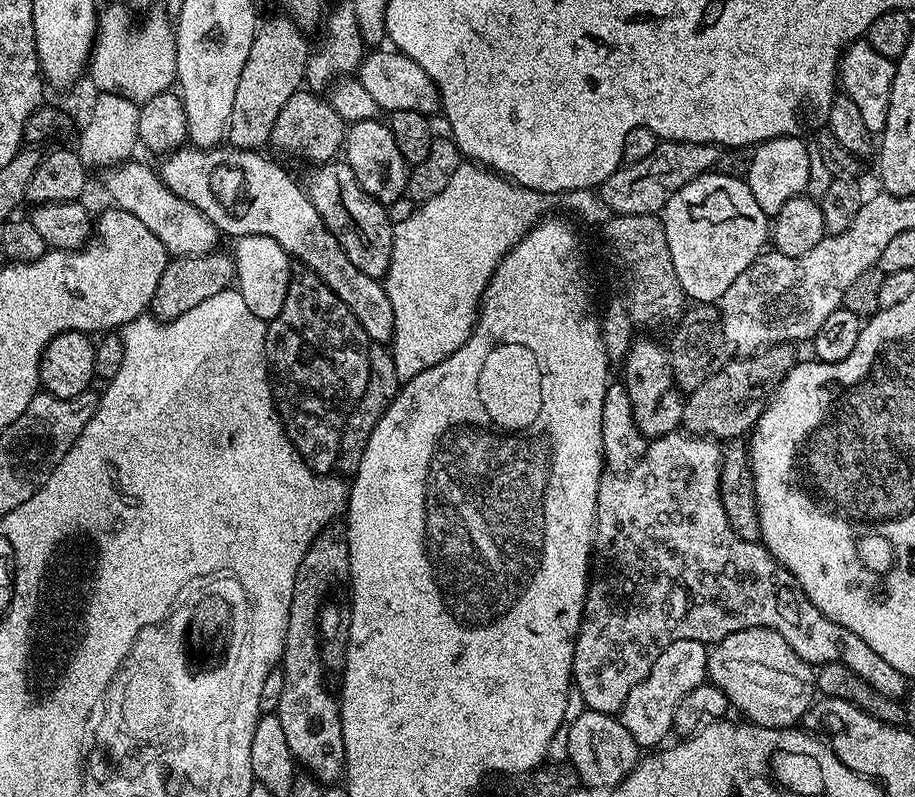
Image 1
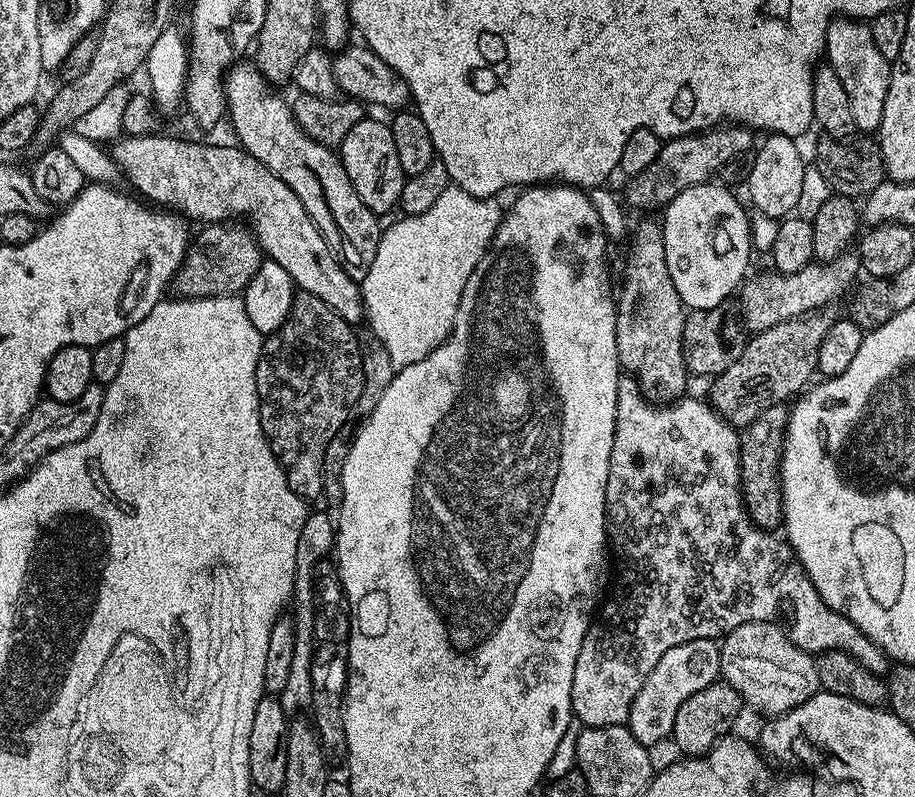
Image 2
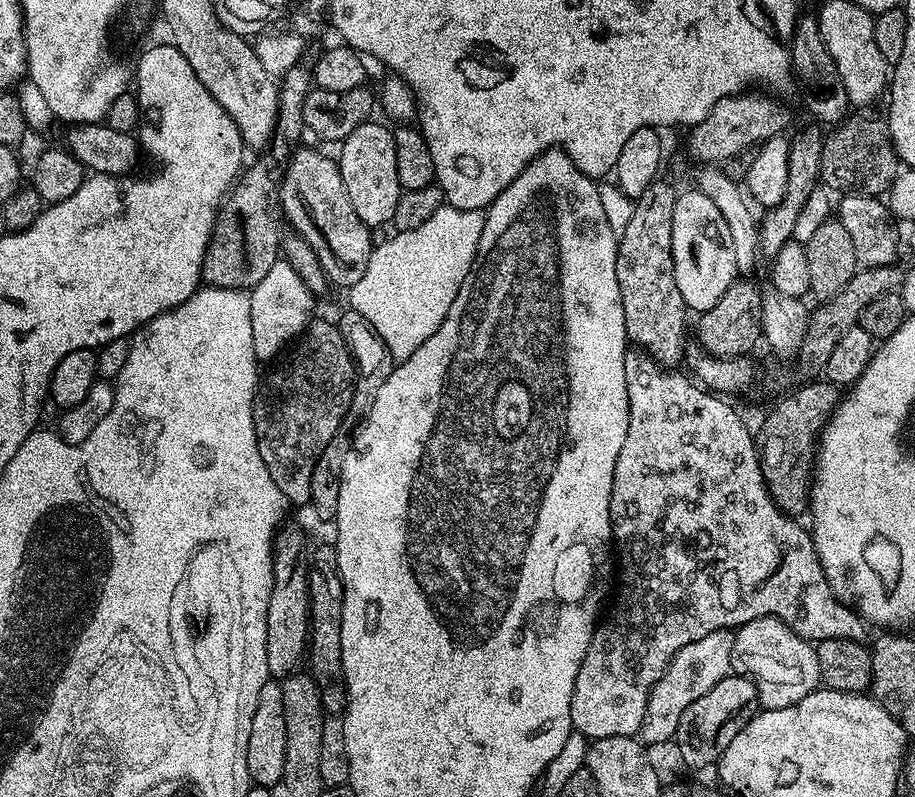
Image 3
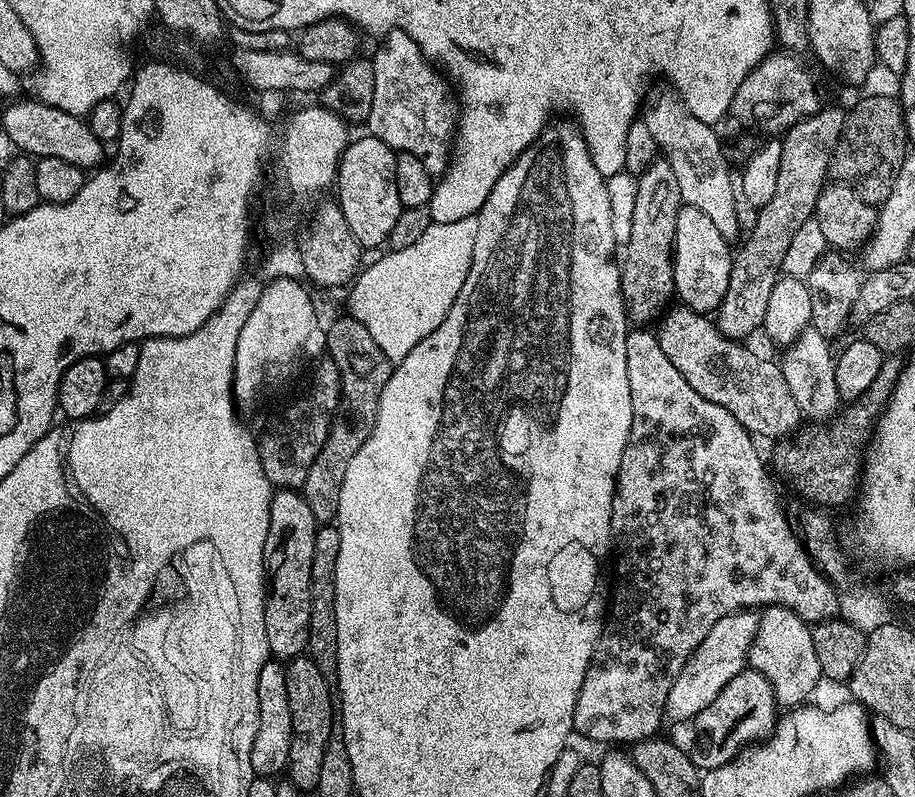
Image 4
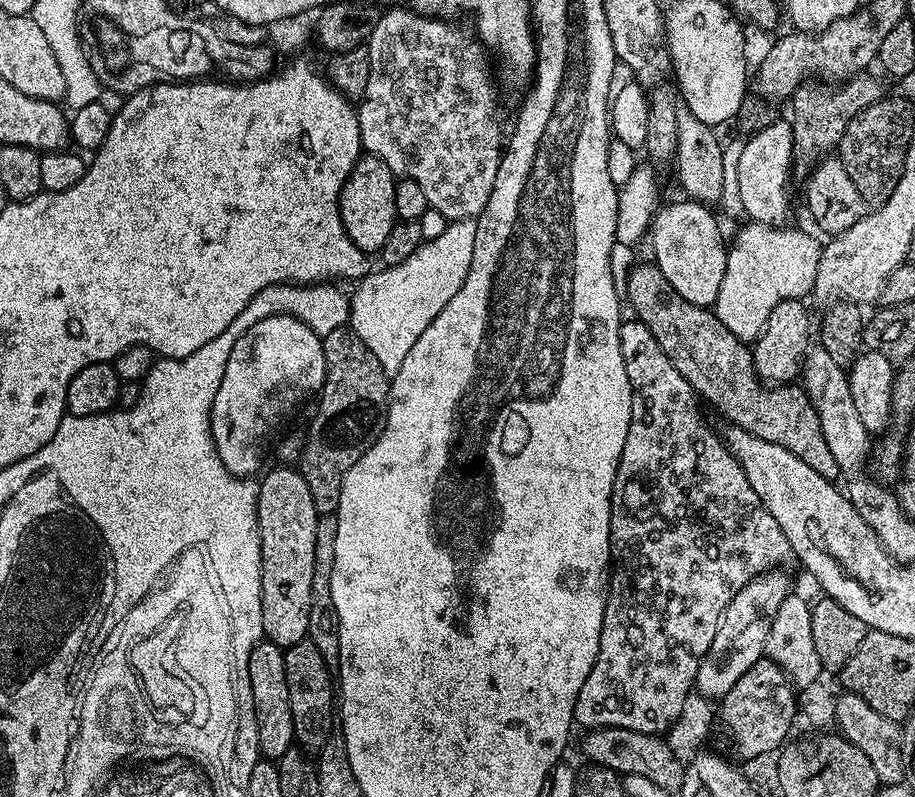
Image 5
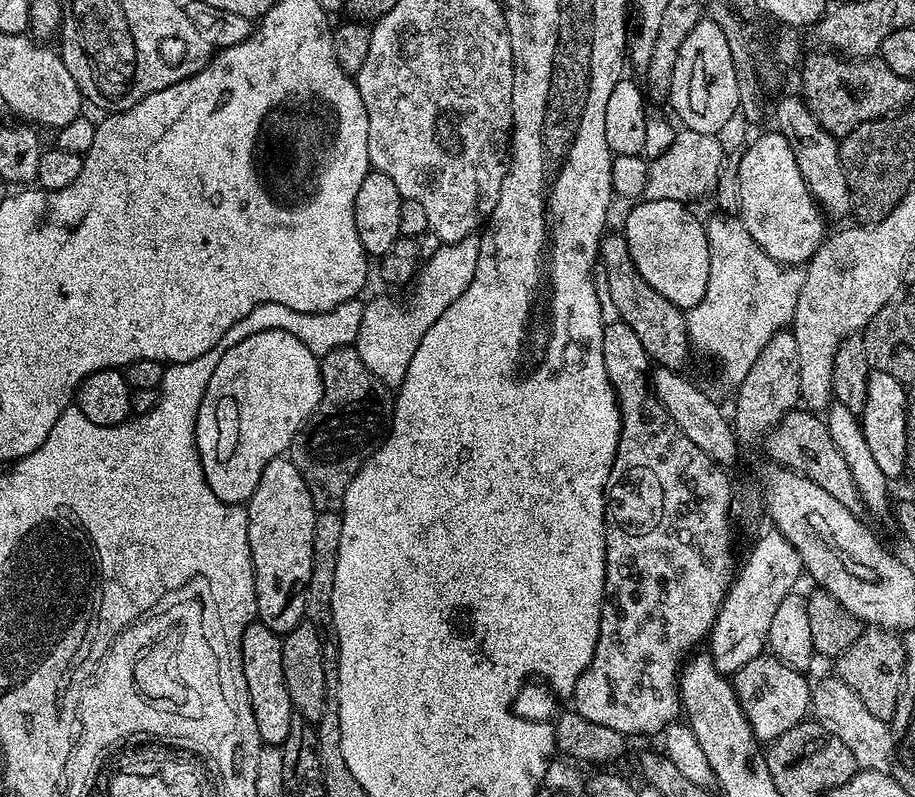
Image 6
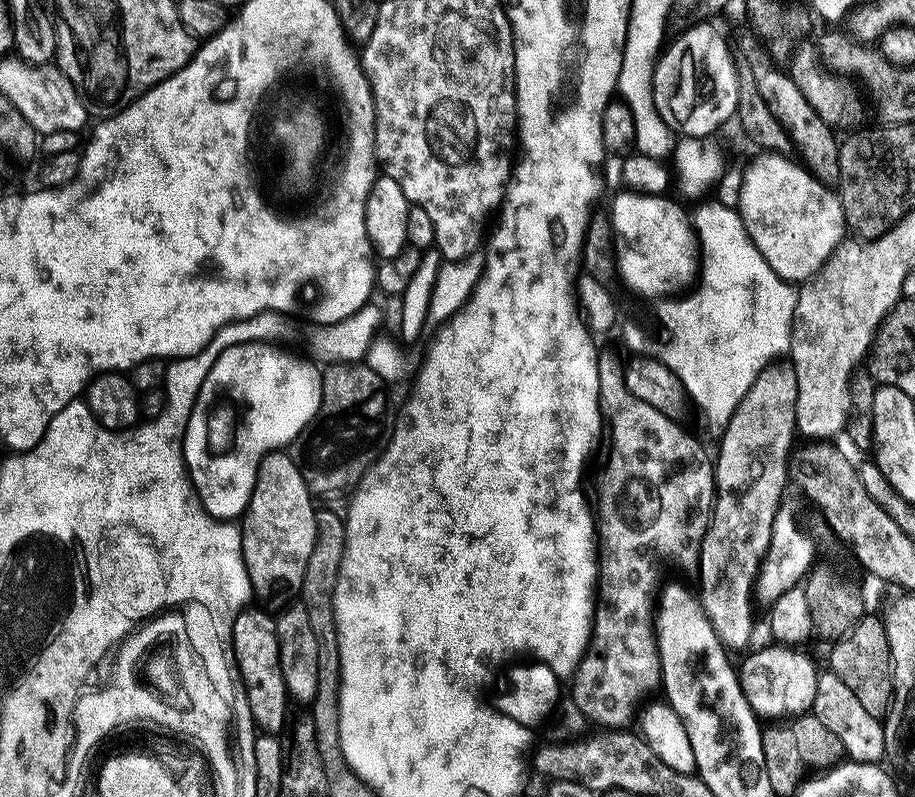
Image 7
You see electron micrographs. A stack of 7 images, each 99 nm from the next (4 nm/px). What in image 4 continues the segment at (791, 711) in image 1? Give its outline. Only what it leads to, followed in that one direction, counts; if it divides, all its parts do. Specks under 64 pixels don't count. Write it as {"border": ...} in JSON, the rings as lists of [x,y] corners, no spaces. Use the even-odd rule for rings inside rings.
{"border":[[[777,604],[767,605],[759,617],[758,630],[748,651],[747,667],[758,670],[758,674],[770,682],[777,705],[788,710],[803,705],[813,695],[821,678],[818,657],[814,655],[812,628],[794,614],[794,610]]]}

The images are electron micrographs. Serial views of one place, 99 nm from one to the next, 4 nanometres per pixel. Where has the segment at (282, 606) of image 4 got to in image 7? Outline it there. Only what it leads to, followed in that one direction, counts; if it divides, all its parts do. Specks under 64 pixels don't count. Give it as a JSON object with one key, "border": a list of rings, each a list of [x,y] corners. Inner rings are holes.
{"border":[[[284,450],[266,454],[256,471],[254,490],[239,525],[242,558],[257,597],[272,600],[275,596],[291,597],[301,591],[307,560],[316,540],[317,509],[312,504],[314,497],[308,493],[291,455]]]}

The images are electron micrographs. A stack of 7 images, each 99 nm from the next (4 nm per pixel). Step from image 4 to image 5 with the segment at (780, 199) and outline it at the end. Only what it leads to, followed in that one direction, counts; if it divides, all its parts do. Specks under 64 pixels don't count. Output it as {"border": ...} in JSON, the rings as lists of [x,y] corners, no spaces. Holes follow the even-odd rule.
{"border":[[[865,70],[843,82],[806,82],[798,86],[798,90],[790,97],[792,170],[797,177],[799,175],[800,178],[807,177],[821,159],[827,157],[839,145],[842,134],[853,116],[864,110],[868,101],[885,92],[885,85],[880,84],[879,78],[871,76],[872,74],[871,71]]]}

